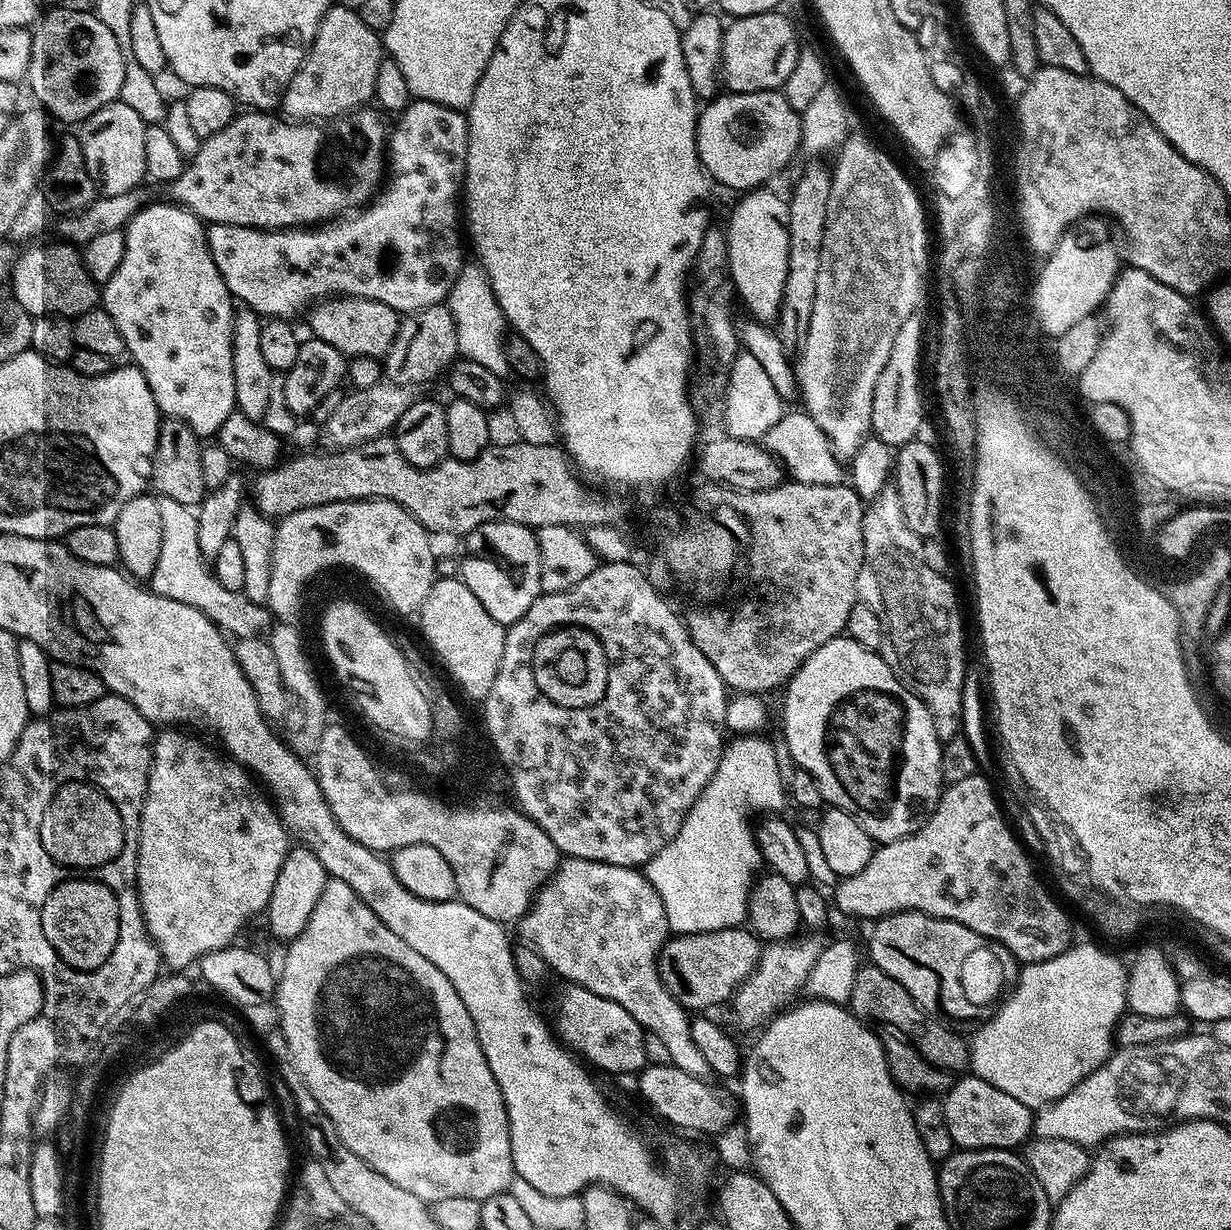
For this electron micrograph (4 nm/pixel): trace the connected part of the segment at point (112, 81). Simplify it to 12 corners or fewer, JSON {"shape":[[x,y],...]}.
{"shape":[[91,11],[31,29],[26,85],[49,117],[117,103],[118,38]]}

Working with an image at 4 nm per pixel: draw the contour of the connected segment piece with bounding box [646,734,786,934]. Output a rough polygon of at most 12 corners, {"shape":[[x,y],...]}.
{"shape":[[729,739],[646,865],[673,933],[745,923],[751,812],[786,802],[773,741]]}

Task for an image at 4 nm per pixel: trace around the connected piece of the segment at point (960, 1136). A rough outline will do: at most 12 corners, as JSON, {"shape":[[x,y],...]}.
{"shape":[[974,1074],[943,1097],[956,1148],[1016,1150],[1034,1112]]}

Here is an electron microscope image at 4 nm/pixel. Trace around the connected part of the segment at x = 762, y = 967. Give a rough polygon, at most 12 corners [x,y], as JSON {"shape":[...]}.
{"shape":[[819,935],[769,943],[730,1001],[734,1027],[767,1025],[805,987]]}

